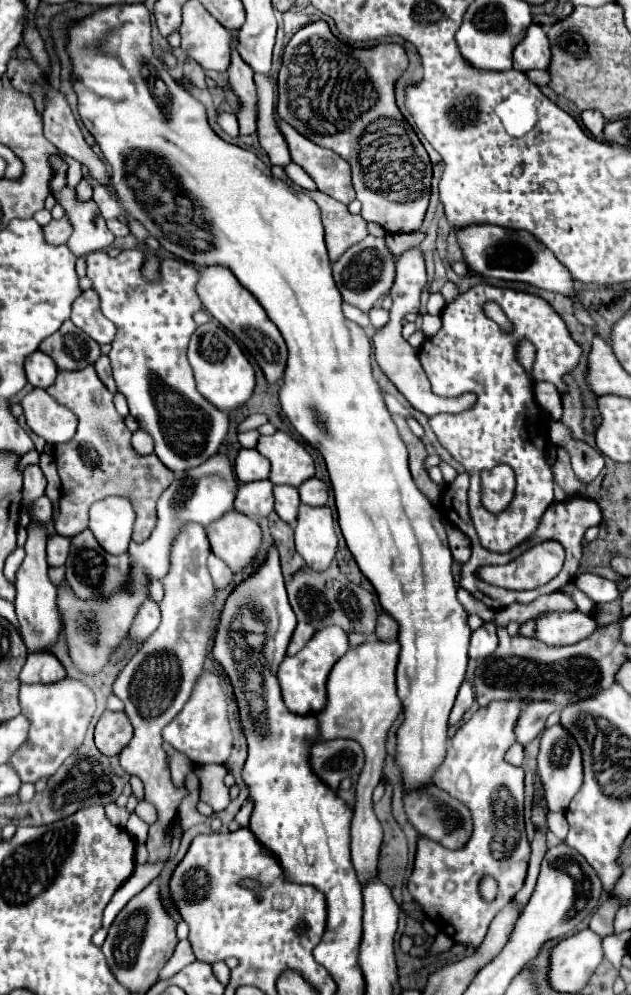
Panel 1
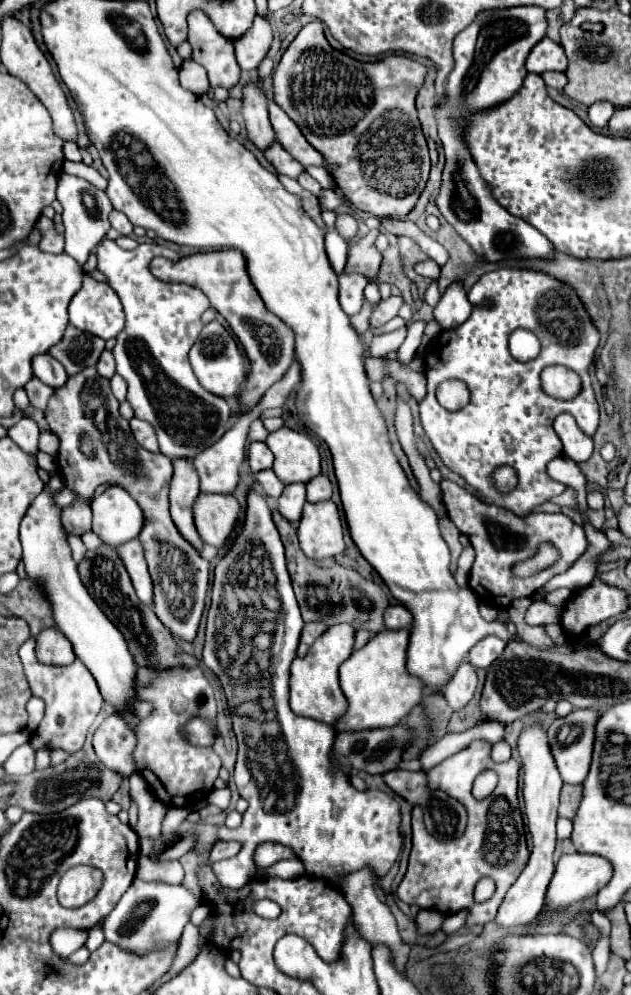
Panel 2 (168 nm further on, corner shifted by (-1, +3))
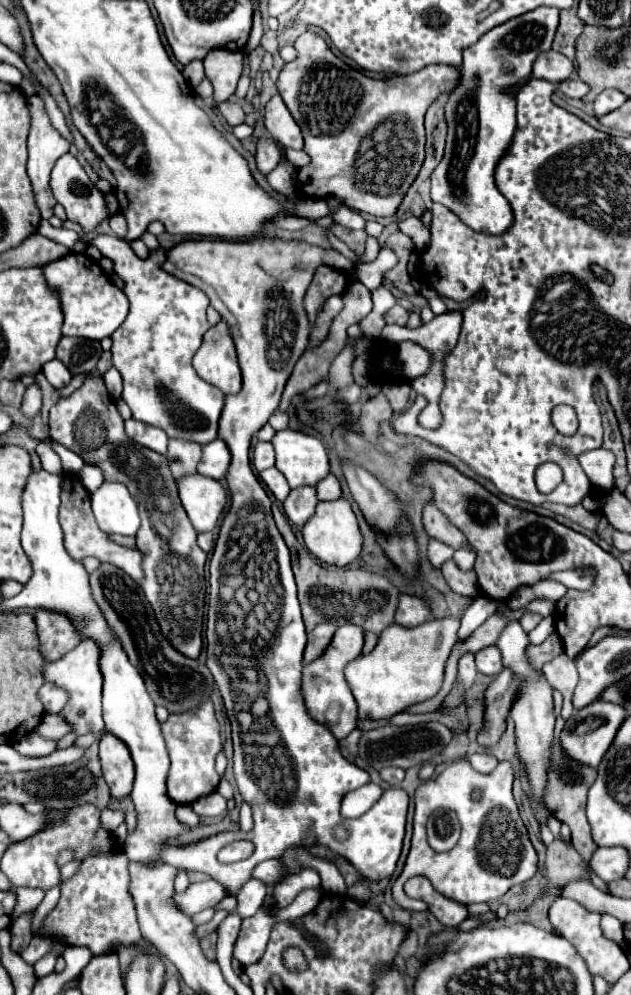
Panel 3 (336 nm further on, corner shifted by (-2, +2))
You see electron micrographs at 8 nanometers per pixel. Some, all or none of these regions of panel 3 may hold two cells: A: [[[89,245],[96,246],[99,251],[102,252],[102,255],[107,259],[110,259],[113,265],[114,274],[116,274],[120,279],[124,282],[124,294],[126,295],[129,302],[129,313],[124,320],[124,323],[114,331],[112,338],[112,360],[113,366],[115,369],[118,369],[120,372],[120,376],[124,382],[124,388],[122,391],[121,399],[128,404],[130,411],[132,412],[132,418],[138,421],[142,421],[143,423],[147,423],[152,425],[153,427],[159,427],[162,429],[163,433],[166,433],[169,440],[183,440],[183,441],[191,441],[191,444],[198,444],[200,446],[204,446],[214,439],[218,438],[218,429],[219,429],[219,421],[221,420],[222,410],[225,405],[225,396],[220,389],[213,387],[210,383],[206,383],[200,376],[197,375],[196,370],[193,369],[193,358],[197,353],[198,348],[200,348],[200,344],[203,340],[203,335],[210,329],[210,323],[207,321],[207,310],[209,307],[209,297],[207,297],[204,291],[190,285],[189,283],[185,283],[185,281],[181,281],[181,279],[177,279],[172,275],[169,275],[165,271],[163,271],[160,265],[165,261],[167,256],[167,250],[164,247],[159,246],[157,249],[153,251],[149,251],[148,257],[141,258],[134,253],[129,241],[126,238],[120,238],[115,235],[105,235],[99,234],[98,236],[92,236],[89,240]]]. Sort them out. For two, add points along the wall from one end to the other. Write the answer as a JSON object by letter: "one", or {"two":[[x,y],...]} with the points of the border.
{"A":"one"}

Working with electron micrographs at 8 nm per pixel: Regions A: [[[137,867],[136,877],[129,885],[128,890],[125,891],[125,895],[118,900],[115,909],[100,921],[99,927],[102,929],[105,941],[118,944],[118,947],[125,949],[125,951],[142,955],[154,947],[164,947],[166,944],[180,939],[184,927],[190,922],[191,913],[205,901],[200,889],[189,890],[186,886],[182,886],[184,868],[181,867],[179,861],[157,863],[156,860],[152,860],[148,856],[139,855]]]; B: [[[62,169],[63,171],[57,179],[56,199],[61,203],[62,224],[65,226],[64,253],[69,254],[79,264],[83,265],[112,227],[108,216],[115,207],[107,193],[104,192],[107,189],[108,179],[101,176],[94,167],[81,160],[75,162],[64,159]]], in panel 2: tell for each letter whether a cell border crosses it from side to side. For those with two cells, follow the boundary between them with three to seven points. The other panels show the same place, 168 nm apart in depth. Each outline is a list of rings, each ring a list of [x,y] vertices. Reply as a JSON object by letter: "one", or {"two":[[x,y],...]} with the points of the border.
{"A":{"two":[[136,877],[145,881],[162,881],[181,885]]},"B":{"two":[[63,170],[90,181],[103,191]]}}

